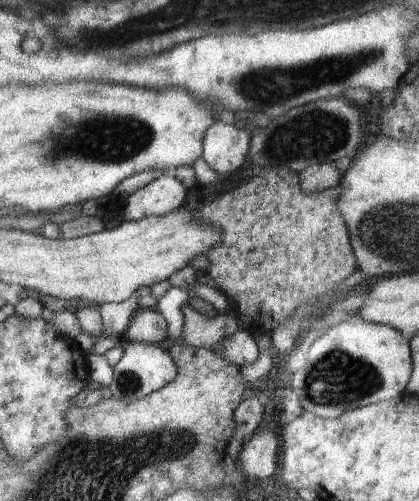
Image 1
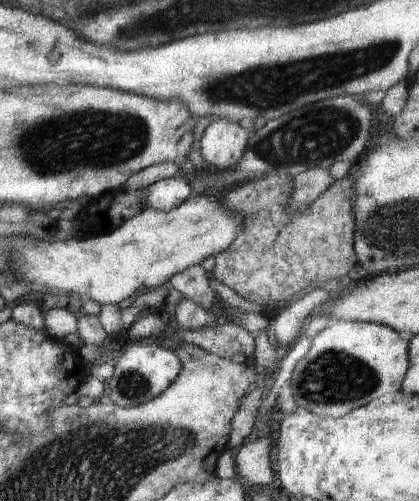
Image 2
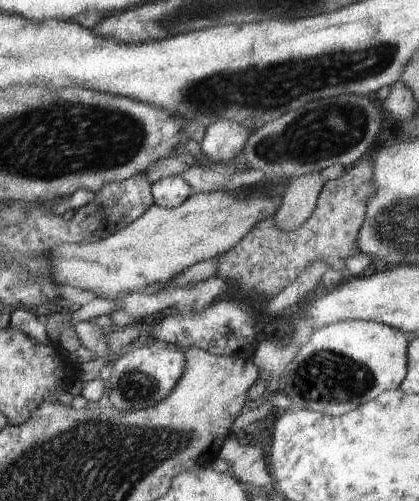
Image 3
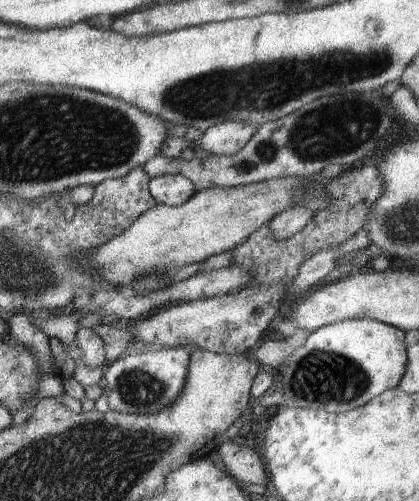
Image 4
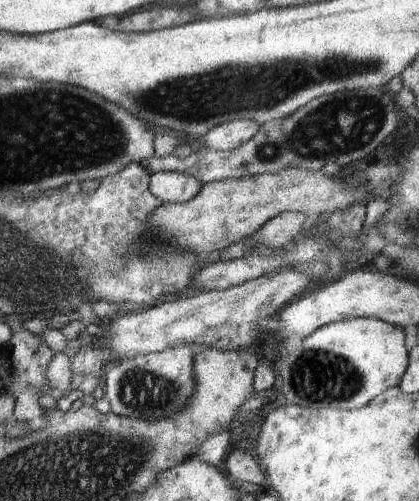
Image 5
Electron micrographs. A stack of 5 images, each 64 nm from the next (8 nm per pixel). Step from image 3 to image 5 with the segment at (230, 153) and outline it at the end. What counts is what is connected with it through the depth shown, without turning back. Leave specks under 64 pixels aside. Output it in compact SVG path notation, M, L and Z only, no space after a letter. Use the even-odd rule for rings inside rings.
M236 119L215 126L197 143L212 150L231 151L254 138L260 126L261 124L256 124L253 120Z

